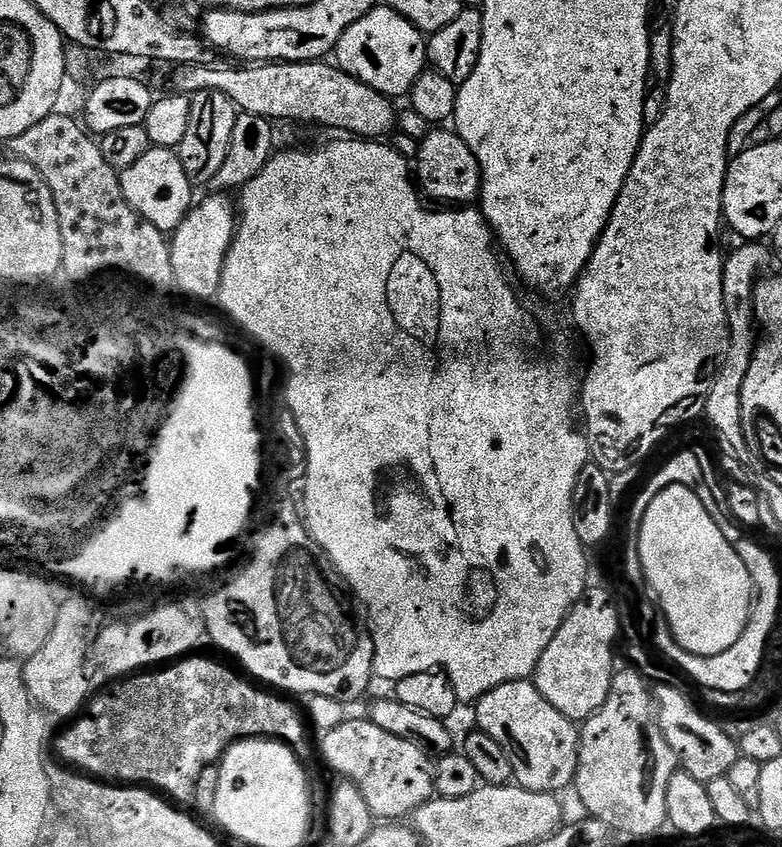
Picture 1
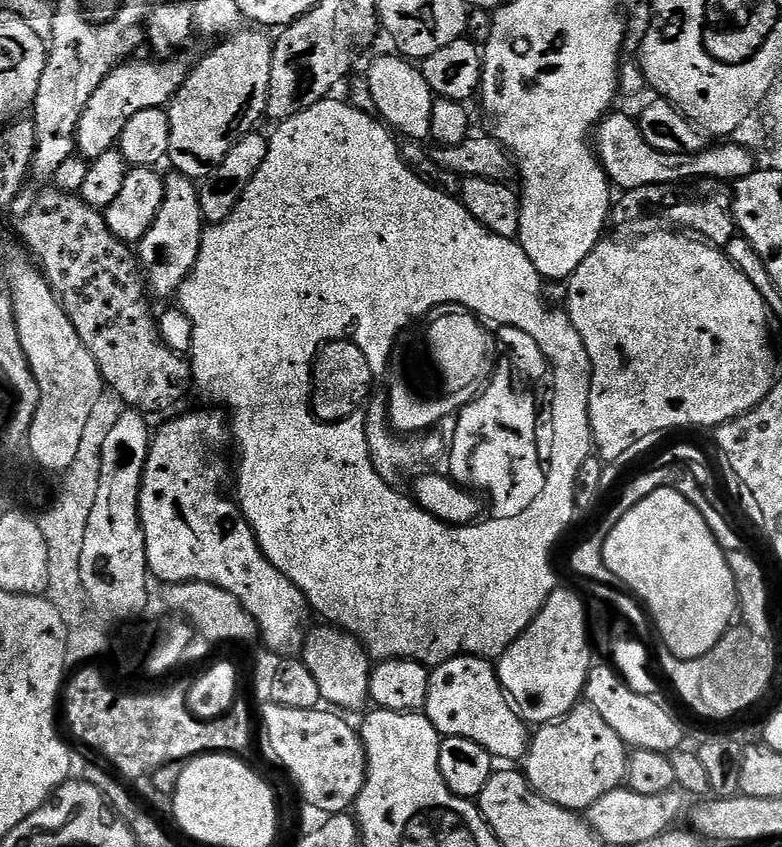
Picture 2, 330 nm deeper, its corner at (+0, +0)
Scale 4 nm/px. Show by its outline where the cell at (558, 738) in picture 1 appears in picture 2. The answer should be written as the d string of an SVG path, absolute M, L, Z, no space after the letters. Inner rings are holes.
M455 656L435 665L429 671L430 690L426 694L423 715L441 737L457 736L478 742L497 761L523 761L528 755L530 728L523 716L508 699L500 685L491 659L483 656Z

